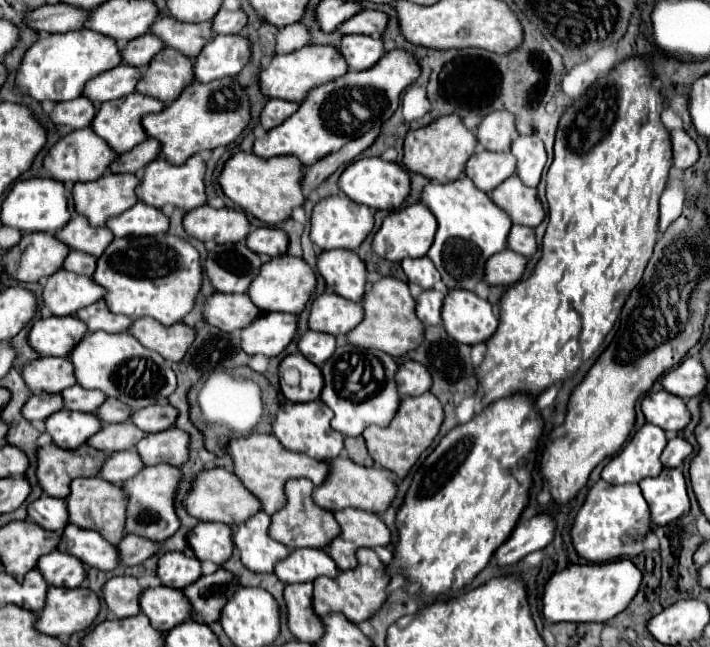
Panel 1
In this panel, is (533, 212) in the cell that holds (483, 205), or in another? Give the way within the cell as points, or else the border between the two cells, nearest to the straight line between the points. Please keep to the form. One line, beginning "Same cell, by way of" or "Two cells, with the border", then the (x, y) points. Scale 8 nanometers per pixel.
Two cells, with the border (490, 195), (491, 200), (497, 206), (503, 208), (511, 217), (512, 225)

